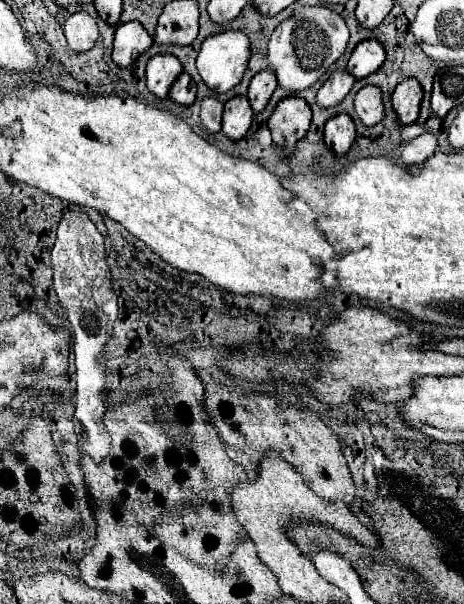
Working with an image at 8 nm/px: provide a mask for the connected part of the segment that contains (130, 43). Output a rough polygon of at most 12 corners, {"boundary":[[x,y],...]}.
{"boundary":[[140,22],[116,28],[112,60],[120,68],[152,46]]}

